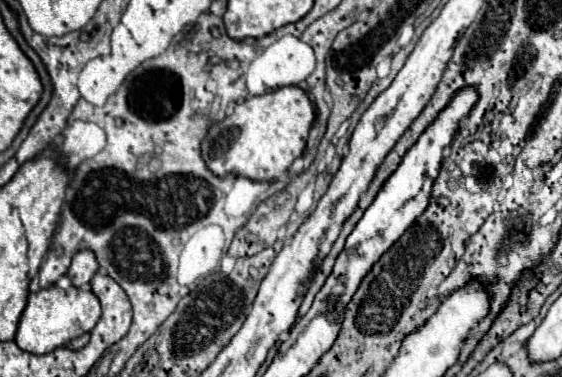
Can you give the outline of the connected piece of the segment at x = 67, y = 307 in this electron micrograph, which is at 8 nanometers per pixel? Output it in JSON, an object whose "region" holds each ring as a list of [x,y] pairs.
{"region":[[[50,285],[46,289],[40,289],[36,293],[30,293],[28,305],[20,317],[20,325],[16,331],[16,345],[28,353],[44,355],[50,353],[72,339],[80,337],[82,333],[92,331],[92,327],[98,323],[102,315],[100,301],[92,291],[82,291],[76,287],[60,289],[58,285]]]}

